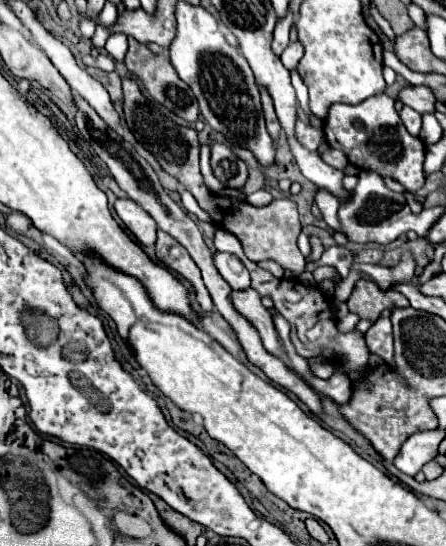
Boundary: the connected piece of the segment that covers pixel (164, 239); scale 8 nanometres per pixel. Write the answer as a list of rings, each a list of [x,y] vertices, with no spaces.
[[[163,230],[157,232],[157,242],[155,242],[155,252],[157,258],[171,270],[175,270],[177,274],[181,274],[187,282],[193,284],[195,292],[197,292],[197,302],[201,304],[201,308],[205,312],[213,310],[213,300],[203,284],[203,278],[199,276],[199,268],[195,268],[191,256],[187,256],[187,250],[183,250],[183,246],[175,240],[171,240],[171,236]]]

